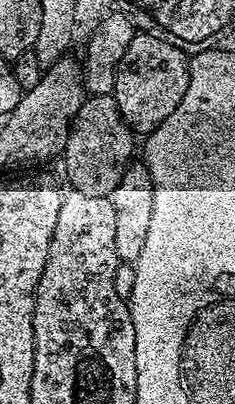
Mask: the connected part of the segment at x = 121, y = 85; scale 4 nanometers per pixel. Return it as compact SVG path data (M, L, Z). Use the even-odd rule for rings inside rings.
M133 33L130 48L126 48L126 56L122 56L116 73L116 107L120 109L124 123L140 136L147 136L159 128L162 120L178 108L182 96L186 96L186 84L190 84L189 55L184 55L175 41L159 37Z

